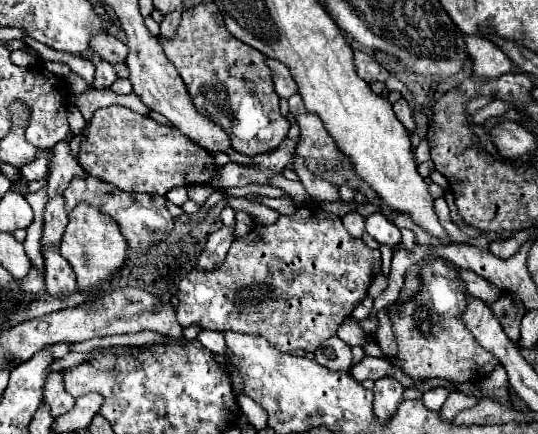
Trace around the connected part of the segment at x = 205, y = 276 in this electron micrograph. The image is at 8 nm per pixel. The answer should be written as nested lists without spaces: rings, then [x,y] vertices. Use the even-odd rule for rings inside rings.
[[[306,204],[306,206],[300,206],[294,214],[290,216],[280,216],[276,224],[272,226],[256,226],[250,230],[250,234],[246,234],[244,238],[240,240],[234,240],[228,254],[226,254],[226,260],[224,264],[218,268],[218,270],[212,270],[212,272],[200,272],[200,270],[190,270],[188,276],[184,280],[180,280],[180,290],[178,290],[178,300],[180,304],[176,306],[176,316],[178,316],[178,322],[182,326],[192,326],[192,324],[200,324],[204,330],[214,330],[214,332],[242,332],[242,334],[252,334],[252,336],[262,336],[270,342],[270,346],[274,346],[276,350],[280,352],[314,352],[326,338],[334,336],[338,326],[352,314],[352,310],[366,298],[366,292],[368,292],[368,286],[372,282],[372,262],[380,260],[380,252],[378,250],[370,250],[360,238],[352,238],[346,228],[342,226],[342,220],[334,214],[328,214],[328,212],[322,212],[320,206],[316,204]]]

